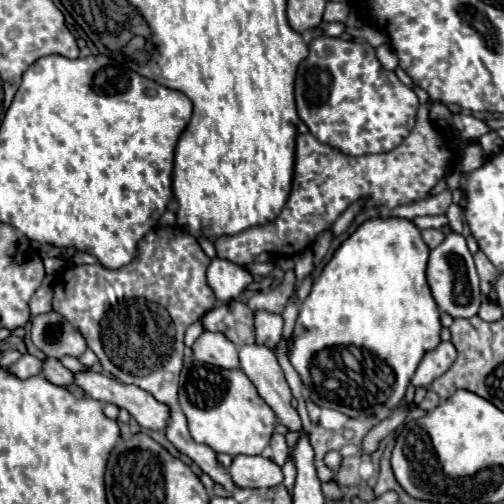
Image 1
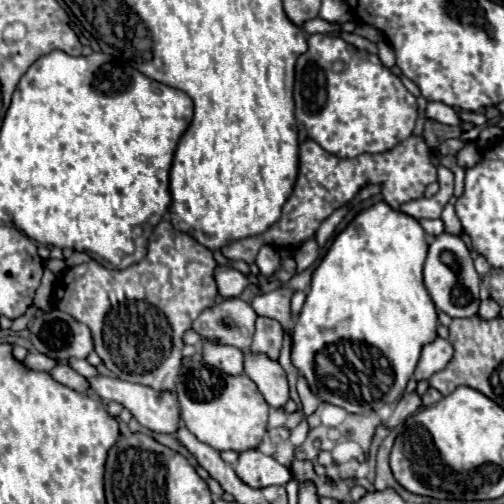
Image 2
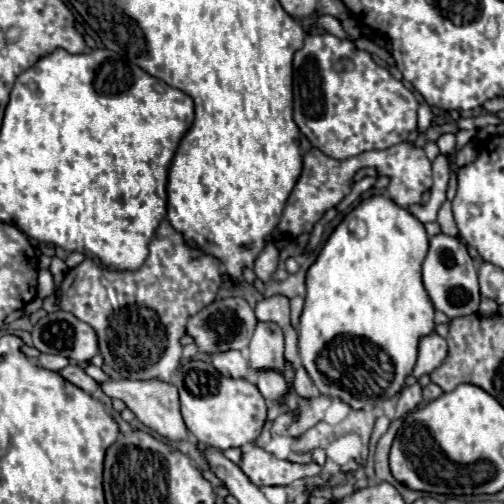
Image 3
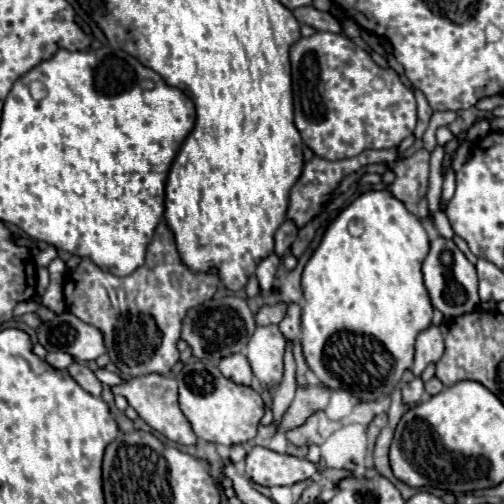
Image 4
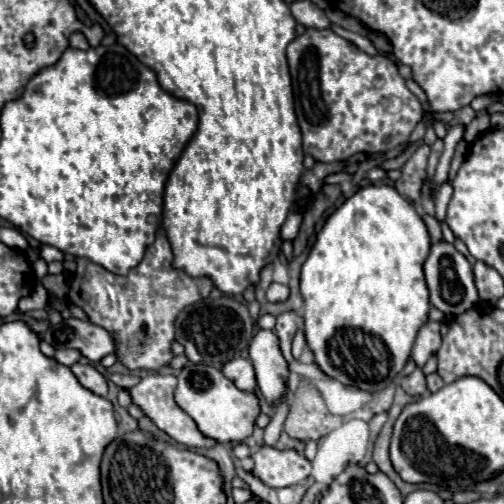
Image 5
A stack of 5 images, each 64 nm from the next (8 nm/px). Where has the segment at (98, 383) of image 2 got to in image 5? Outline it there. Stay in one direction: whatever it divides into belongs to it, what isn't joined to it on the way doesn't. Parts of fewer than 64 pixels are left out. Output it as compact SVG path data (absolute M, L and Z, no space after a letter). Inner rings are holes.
M146 374L140 378L140 382L136 386L128 388L128 394L132 398L132 404L136 404L160 430L164 430L176 442L180 442L188 448L214 446L216 442L200 436L194 420L186 412L182 412L180 406L174 402L174 390L176 390L176 376L172 376L172 374Z

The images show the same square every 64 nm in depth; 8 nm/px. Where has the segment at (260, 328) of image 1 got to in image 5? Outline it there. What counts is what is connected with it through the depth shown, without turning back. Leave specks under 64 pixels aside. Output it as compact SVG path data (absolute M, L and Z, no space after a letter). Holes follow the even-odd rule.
M258 330L248 346L248 356L254 364L258 388L268 402L278 400L286 392L288 362L282 356L280 340L274 330Z

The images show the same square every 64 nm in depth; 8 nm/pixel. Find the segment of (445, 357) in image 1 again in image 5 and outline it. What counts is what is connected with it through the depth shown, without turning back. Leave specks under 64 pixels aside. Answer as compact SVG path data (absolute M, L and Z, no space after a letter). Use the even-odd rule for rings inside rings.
M428 320L420 332L418 338L414 342L414 350L412 350L412 360L416 362L418 368L422 368L426 364L426 360L434 354L438 354L442 344L442 336L440 336L440 324Z

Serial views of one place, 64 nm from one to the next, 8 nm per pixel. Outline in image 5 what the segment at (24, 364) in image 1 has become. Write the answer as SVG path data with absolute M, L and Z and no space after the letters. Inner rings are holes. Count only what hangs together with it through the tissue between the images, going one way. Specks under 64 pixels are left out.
M56 350L56 354L54 354L54 360L56 362L60 362L60 364L64 364L64 366L72 366L74 362L78 362L82 356L80 356L80 352L76 352L76 350Z

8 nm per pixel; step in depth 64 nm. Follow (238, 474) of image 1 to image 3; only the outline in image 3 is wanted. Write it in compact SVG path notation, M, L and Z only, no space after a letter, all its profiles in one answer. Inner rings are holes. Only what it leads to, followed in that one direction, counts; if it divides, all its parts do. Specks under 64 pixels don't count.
M250 446L244 450L244 474L248 480L258 487L288 486L298 476L316 476L320 474L318 464L300 466L284 460L276 460L276 456L264 452L258 446Z

